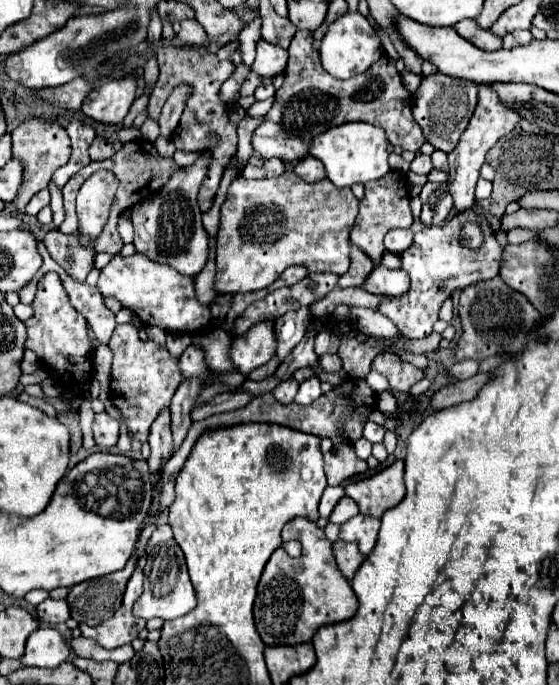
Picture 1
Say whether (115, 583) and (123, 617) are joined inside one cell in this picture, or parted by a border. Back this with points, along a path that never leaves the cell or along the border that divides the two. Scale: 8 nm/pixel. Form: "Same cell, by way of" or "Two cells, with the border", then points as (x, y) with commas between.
Two cells, with the border (80, 624), (95, 626), (110, 619), (120, 607), (127, 583), (131, 575), (136, 571), (136, 568)

